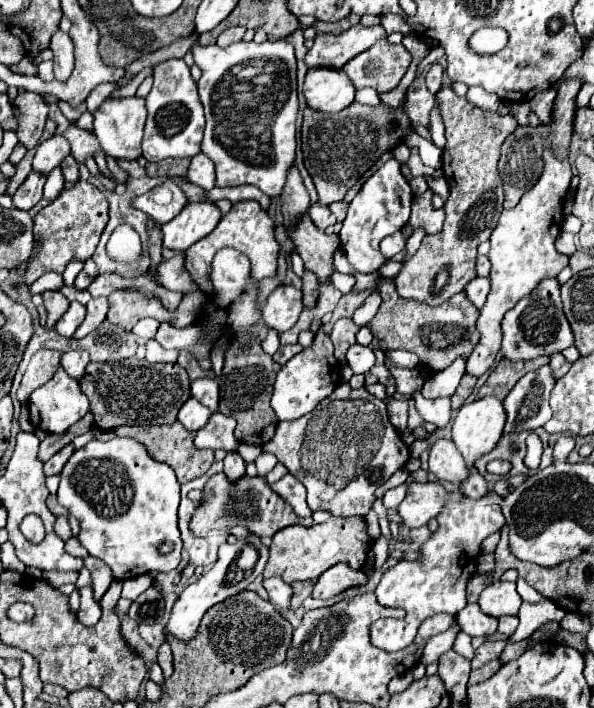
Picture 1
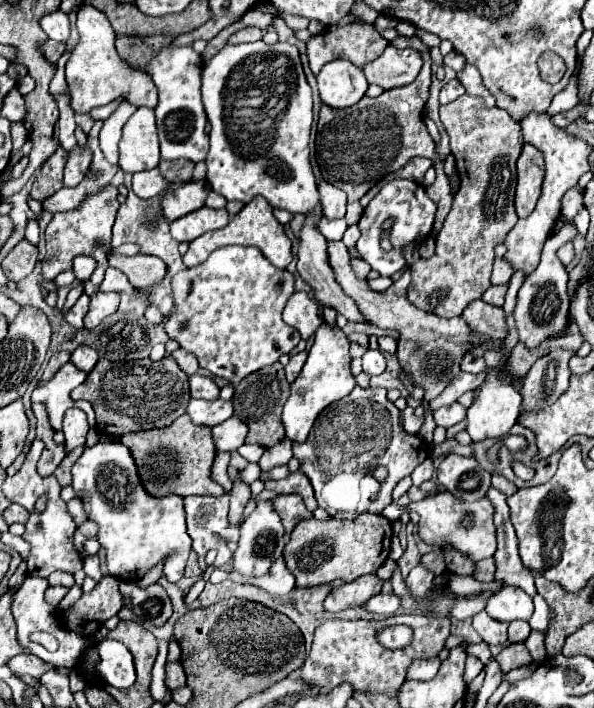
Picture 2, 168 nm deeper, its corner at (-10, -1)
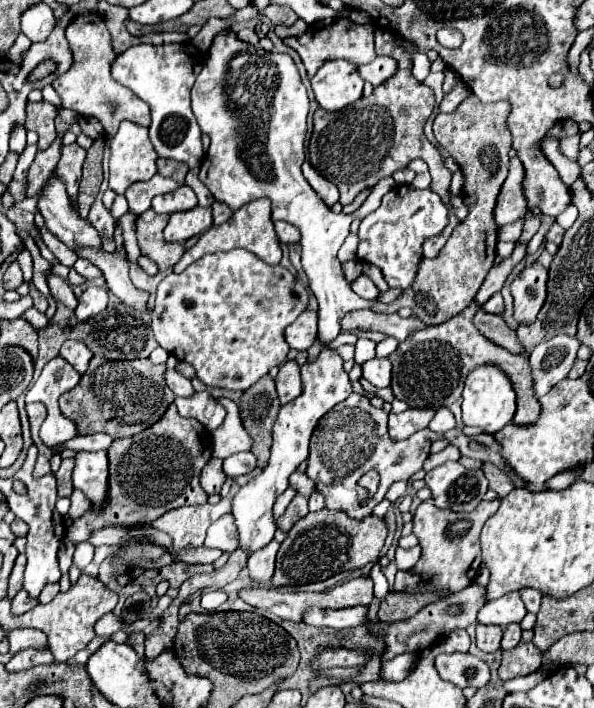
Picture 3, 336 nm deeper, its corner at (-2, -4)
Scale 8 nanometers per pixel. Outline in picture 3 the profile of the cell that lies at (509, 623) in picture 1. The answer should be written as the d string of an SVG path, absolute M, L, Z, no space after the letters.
M508 624L508 626L504 628L504 636L502 636L502 650L510 650L510 648L518 646L520 634L522 634L520 624Z

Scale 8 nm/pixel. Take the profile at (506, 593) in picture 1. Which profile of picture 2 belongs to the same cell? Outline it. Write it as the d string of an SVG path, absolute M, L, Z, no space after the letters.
M502 587L494 597L490 597L486 605L486 613L492 615L496 621L516 621L516 619L530 619L534 611L532 597L526 595L518 587Z

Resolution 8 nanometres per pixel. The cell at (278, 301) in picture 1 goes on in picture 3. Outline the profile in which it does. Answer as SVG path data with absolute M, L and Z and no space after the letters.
M304 310L288 328L286 328L286 342L294 350L308 350L318 332L318 314L314 310Z

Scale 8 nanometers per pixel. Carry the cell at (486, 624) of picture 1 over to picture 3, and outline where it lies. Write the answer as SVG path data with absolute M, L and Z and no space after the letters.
M476 626L476 644L484 652L496 652L500 648L500 638L502 638L502 628L500 626Z

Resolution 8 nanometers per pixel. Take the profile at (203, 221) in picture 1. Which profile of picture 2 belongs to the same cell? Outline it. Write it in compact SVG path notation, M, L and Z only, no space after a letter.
M202 207L194 213L180 217L178 221L170 223L170 233L176 241L194 241L196 237L200 237L212 229L226 227L228 221L230 221L230 215L226 209Z

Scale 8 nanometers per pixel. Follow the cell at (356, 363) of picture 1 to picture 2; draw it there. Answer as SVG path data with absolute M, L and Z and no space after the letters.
M366 351L364 357L362 357L362 365L364 365L364 371L368 375L380 375L386 371L386 359L380 351Z

